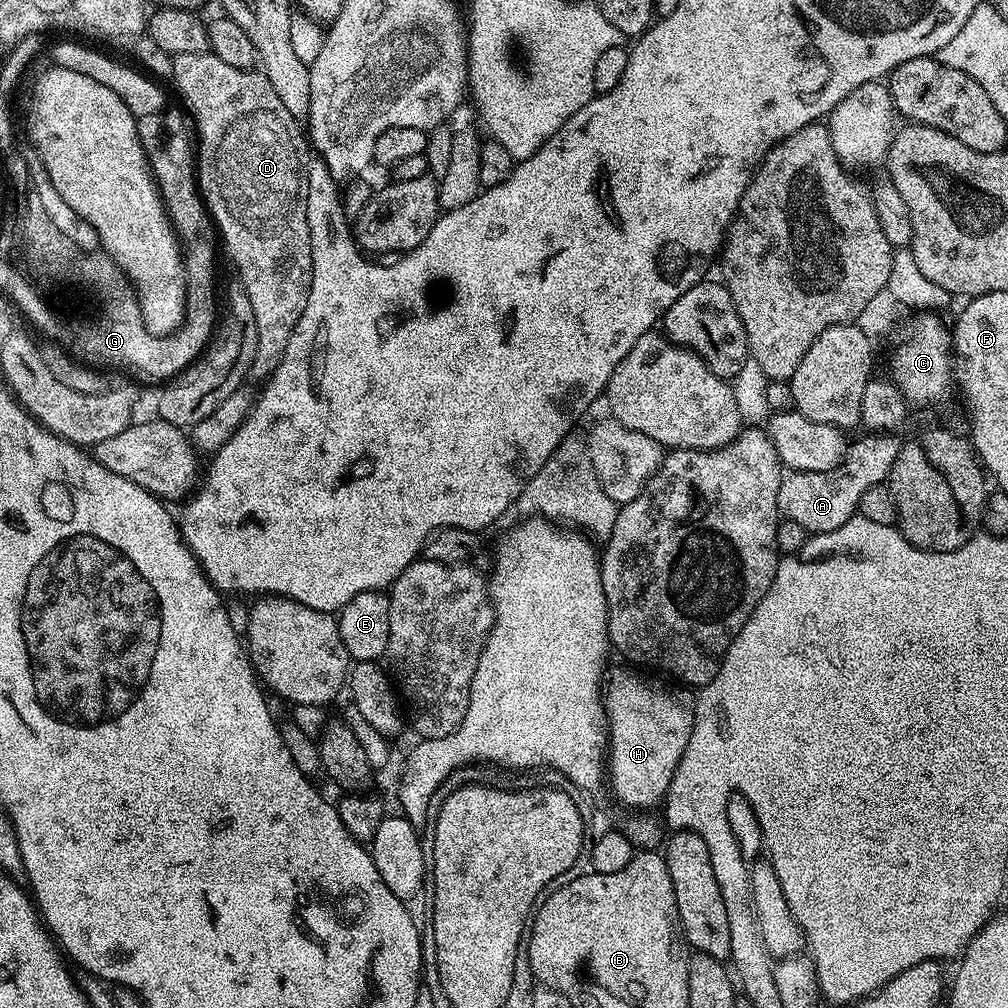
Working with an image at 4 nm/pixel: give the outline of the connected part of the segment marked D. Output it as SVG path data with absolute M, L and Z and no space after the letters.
M205 50L198 53L176 54L172 57L171 83L176 83L176 92L180 100L185 104L187 115L196 123L195 135L198 137L198 187L200 195L204 197L204 204L208 207L213 221L218 229L222 248L228 251L236 272L240 275L239 283L244 293L250 298L250 306L254 306L254 322L258 322L258 350L254 354L251 375L267 378L273 370L282 362L282 354L286 350L286 342L290 342L290 334L294 334L294 326L298 326L298 318L302 318L302 310L306 310L306 298L310 298L310 282L312 281L312 255L310 254L310 226L306 226L306 182L304 170L306 167L305 157L300 157L306 148L306 136L302 131L301 123L282 106L278 94L274 94L274 86L265 78L263 71L249 70L230 66L228 60L223 60L219 54Z

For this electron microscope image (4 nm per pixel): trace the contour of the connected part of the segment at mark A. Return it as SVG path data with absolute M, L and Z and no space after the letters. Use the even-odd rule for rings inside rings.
M864 434L861 440L856 440L853 444L851 441L847 445L844 461L836 468L831 468L825 472L789 471L781 479L778 490L778 506L781 517L798 522L798 526L805 528L809 534L838 530L838 526L842 526L851 516L857 515L859 499L862 498L862 494L875 484L883 485L887 481L890 470L894 466L894 458L900 453L900 445L901 441L892 436Z

